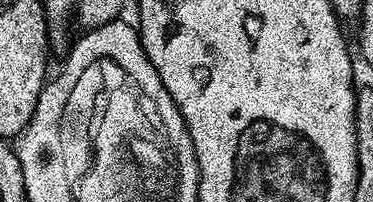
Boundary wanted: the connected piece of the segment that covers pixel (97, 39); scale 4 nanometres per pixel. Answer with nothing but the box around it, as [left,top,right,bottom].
[17,18,199,163]

